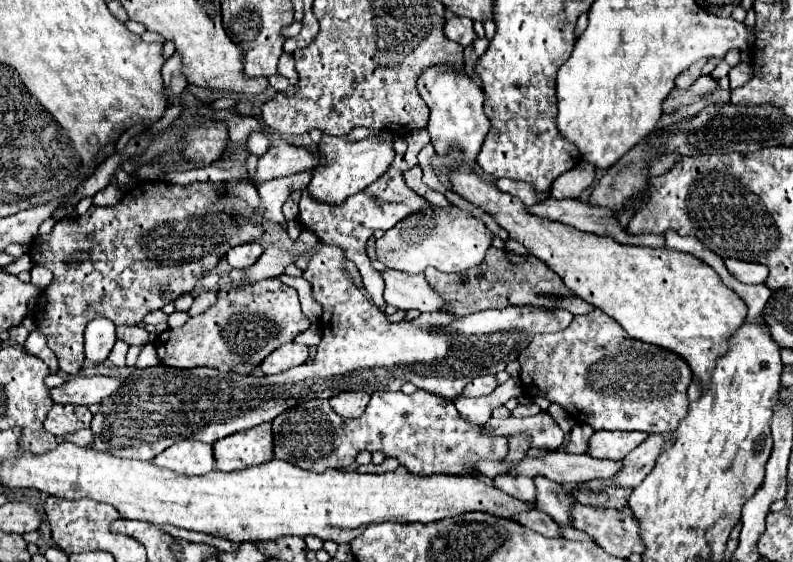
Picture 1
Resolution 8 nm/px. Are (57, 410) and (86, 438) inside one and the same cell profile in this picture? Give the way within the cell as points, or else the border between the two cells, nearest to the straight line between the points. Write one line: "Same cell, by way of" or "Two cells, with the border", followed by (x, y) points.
Two cells, with the border (60, 439), (64, 435), (75, 433), (76, 431), (82, 429), (90, 428)

